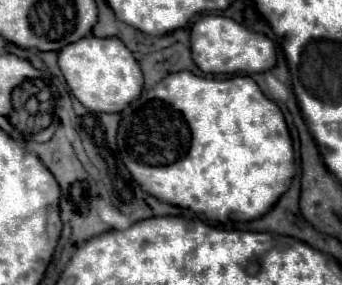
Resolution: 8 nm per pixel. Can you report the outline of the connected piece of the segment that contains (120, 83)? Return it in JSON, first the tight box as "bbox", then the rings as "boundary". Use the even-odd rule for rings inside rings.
{"bbox":[59,35,143,113],"boundary":[[[87,35],[73,45],[67,45],[59,53],[59,67],[73,91],[73,95],[95,113],[119,113],[131,101],[141,95],[143,89],[143,73],[133,53],[123,45],[123,41],[109,37],[99,39],[95,35]]]}

